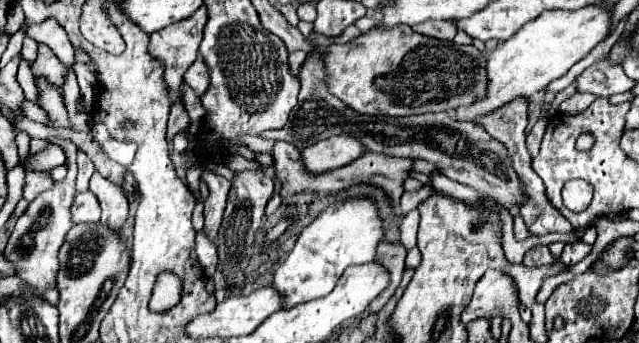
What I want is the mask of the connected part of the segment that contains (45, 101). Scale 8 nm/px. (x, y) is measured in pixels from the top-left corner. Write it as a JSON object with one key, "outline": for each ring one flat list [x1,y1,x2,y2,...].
{"outline":[[37,78,35,80,39,96,37,96,37,104,45,110,49,122,47,126,51,128,69,128,69,114,67,108,63,104,63,92,59,88,53,88,53,84,49,84,45,78]]}

